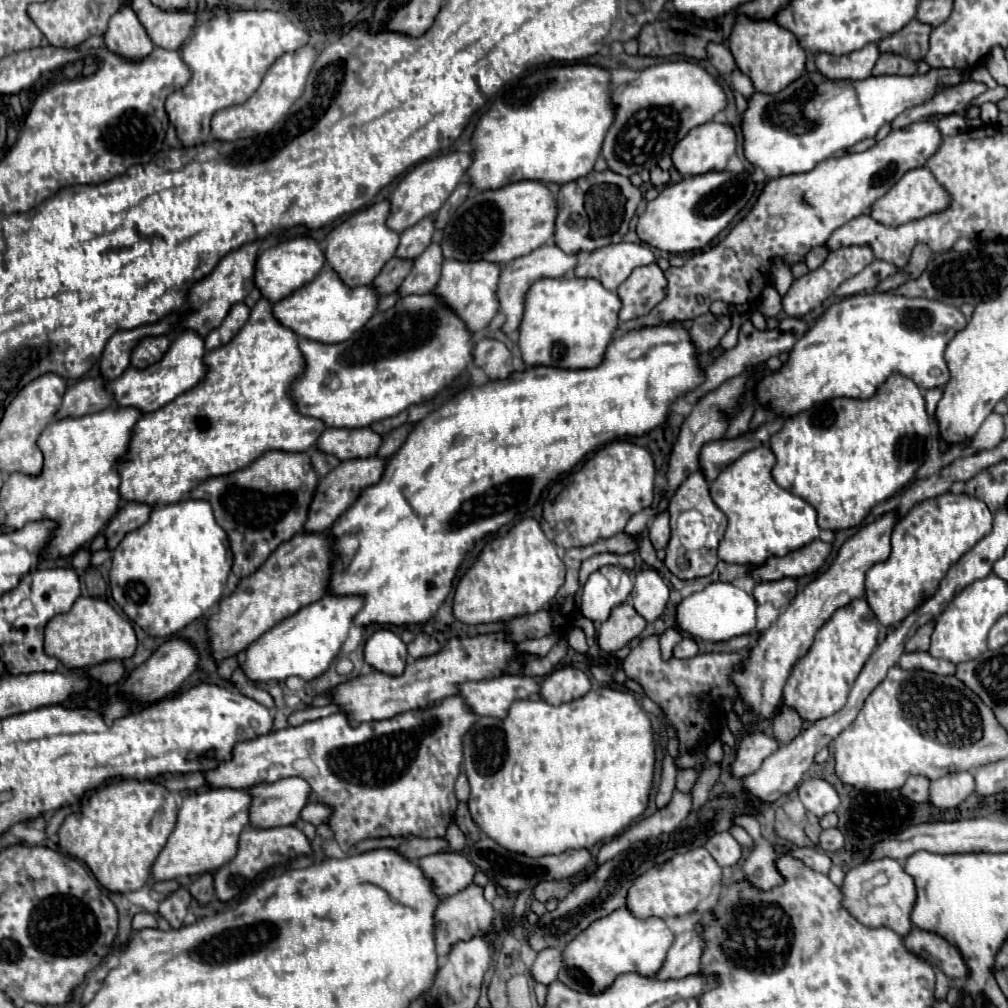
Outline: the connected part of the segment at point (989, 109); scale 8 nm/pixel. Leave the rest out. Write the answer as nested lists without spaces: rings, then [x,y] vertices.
[[[984,103],[982,107],[980,107],[980,119],[984,121],[984,123],[996,123],[996,117],[998,117],[998,107],[994,105],[994,103]]]

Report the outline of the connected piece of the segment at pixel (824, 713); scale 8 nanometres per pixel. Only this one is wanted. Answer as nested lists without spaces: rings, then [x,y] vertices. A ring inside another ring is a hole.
[[[854,599],[850,605],[838,609],[824,627],[820,627],[806,657],[794,665],[792,675],[784,685],[784,705],[792,707],[808,723],[834,715],[846,705],[850,685],[856,681],[876,645],[878,619],[866,599]]]

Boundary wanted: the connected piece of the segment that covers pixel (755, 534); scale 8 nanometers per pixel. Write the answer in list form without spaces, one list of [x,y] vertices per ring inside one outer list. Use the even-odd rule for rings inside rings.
[[[760,445],[738,457],[710,483],[712,501],[728,517],[726,533],[718,545],[718,557],[722,561],[738,565],[764,563],[768,555],[786,555],[812,543],[820,535],[814,507],[774,483],[770,475],[774,463],[776,457],[770,447]]]

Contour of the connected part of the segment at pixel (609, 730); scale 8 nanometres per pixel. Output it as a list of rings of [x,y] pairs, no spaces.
[[[598,687],[590,689],[584,697],[564,703],[564,705],[548,705],[546,701],[516,701],[512,703],[508,717],[494,719],[494,717],[478,717],[464,737],[464,769],[470,781],[470,799],[468,807],[472,813],[474,823],[484,831],[490,839],[500,843],[504,849],[522,853],[522,855],[550,855],[550,853],[564,853],[568,849],[590,849],[596,843],[610,841],[624,833],[632,821],[636,821],[648,807],[648,797],[650,797],[650,787],[654,779],[654,731],[648,713],[642,709],[634,693],[630,691],[618,691],[612,687]]]

